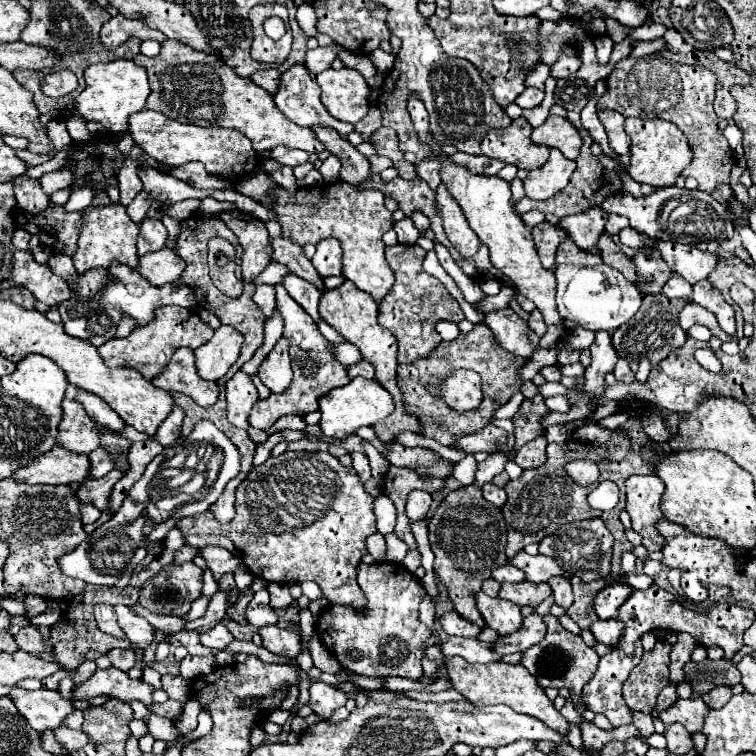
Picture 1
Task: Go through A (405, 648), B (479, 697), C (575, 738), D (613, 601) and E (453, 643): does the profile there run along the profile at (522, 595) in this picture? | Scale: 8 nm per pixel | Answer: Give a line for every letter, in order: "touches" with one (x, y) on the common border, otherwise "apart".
A: apart
B: apart
C: apart
D: apart
E: apart

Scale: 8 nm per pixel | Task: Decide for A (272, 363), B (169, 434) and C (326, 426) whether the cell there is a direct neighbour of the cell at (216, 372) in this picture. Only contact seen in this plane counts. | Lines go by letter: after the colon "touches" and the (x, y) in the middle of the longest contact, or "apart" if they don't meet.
A: apart
B: apart
C: apart

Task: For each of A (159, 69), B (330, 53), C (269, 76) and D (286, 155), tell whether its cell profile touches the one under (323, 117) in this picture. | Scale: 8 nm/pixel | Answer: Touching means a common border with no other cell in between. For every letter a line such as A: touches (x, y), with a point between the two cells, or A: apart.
A: touches (287, 116)
B: touches (307, 68)
C: touches (279, 83)
D: apart

